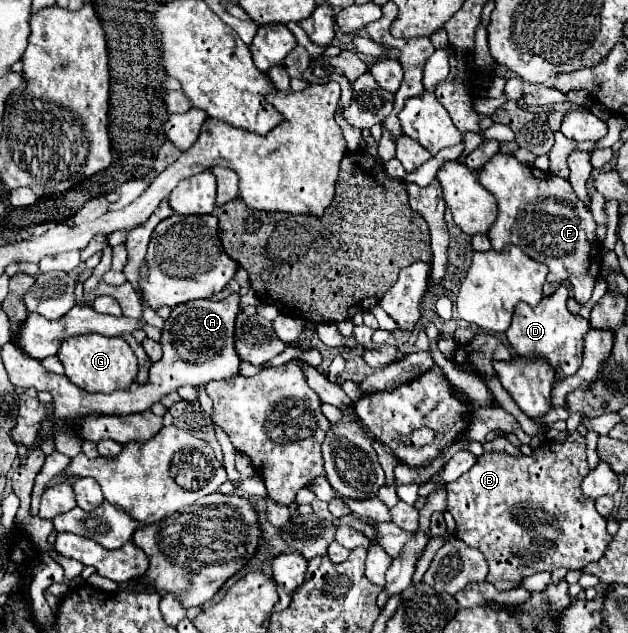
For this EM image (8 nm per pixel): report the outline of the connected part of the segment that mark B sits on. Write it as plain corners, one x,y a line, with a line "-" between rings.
571,431
561,443
543,441
541,447
535,449
529,457
513,457
499,451
483,453
465,475
445,485
447,509
457,521
455,535
485,555
489,563
487,581
493,583
497,591
515,589
525,577
541,571
551,573
557,567
575,571
589,561
601,559
603,551
607,549
607,543
611,543
611,535
605,529
605,517
601,517
595,509
595,501
583,499
579,485
587,473
589,467
585,457
585,437
581,437
577,431

